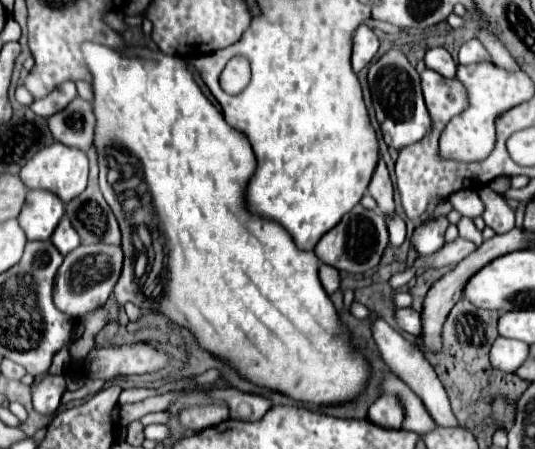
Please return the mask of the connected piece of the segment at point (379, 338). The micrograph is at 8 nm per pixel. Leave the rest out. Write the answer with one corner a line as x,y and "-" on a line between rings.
377,319
373,323
373,339
383,355
383,361
389,365
389,369
399,377
403,379
411,391
423,401
425,409
429,411
429,415
433,417
433,421
437,425
443,425
443,427
457,427
457,419
453,417
451,413
451,407
449,407
449,399
447,399
447,393
445,393
445,387
439,383
439,377
435,375
433,367
429,365
429,361
425,359
425,355
419,351
419,347
411,345
409,341
405,341
393,327
389,327
383,319

